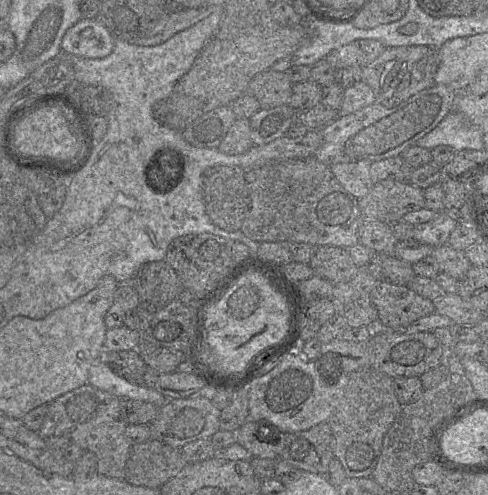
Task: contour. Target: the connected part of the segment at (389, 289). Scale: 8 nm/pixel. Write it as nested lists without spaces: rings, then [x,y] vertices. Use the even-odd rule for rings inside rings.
[[[377,281],[368,296],[377,311],[380,329],[405,330],[417,320],[435,312],[434,302],[408,285]]]

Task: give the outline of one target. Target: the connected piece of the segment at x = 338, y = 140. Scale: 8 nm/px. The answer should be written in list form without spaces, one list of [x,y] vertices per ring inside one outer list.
[[[433,84],[395,107],[375,102],[348,115],[340,115],[321,129],[322,143],[314,157],[332,165],[360,160],[378,161],[402,155],[454,110],[456,93],[445,84]]]

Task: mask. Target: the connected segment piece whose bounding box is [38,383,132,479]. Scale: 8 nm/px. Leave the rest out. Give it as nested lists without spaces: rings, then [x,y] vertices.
[[[86,383],[59,396],[47,407],[48,412],[38,431],[42,437],[70,438],[84,451],[90,451],[96,455],[98,473],[124,479],[124,467],[132,442],[126,436],[126,428],[129,424],[123,417],[122,399]]]

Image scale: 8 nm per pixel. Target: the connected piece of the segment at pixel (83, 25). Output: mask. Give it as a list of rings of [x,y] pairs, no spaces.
[[[83,17],[62,39],[62,52],[86,58],[105,58],[114,49],[114,39],[97,19]]]

